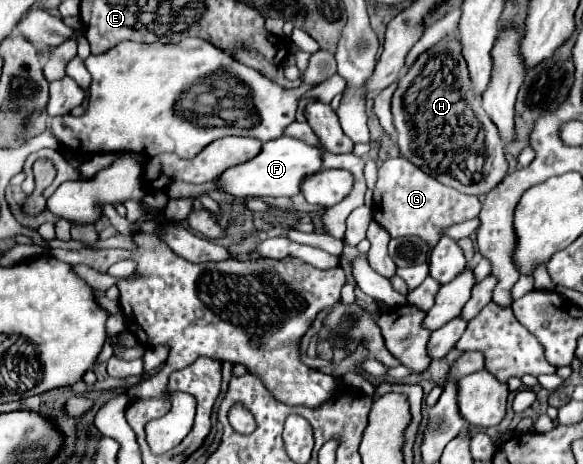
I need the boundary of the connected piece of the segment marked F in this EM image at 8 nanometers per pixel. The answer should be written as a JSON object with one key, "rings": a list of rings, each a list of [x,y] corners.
{"rings":[[[279,137],[279,139],[263,143],[261,153],[257,157],[237,165],[237,167],[229,167],[225,173],[219,175],[219,179],[213,179],[213,181],[219,185],[219,193],[223,193],[235,201],[243,201],[247,197],[295,197],[299,193],[301,179],[319,169],[321,169],[321,149],[315,149],[293,137]]]}

